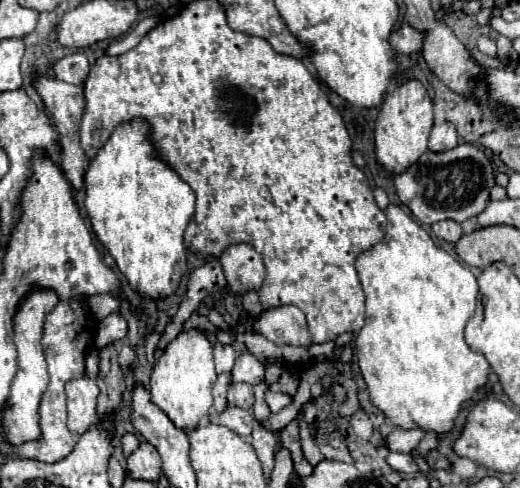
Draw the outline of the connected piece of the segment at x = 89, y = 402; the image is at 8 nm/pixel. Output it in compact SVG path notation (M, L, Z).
M74 378L66 382L68 396L68 428L74 434L84 434L96 422L98 386L90 378Z

